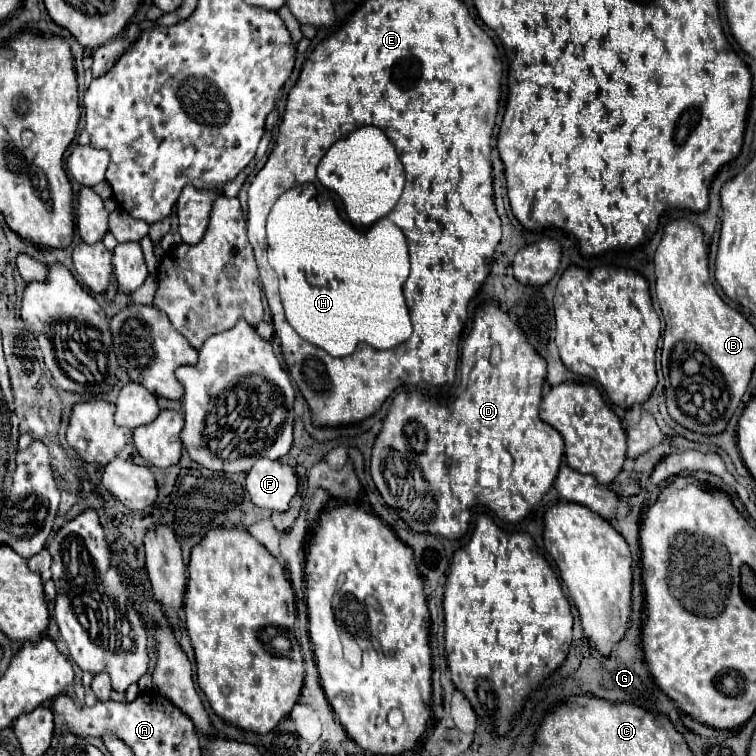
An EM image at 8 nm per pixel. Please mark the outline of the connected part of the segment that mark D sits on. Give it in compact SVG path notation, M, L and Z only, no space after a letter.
M491 300L475 310L473 330L463 342L461 382L445 412L425 402L417 390L397 392L391 400L383 428L373 444L371 476L387 506L391 506L413 530L461 538L467 532L471 510L479 504L491 508L505 522L523 520L553 484L563 462L563 438L539 418L541 388L547 362L535 354L517 320Z

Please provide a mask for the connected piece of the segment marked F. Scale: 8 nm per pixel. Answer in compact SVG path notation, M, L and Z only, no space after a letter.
M259 458L247 472L245 490L255 506L285 512L297 490L297 474L289 464Z

